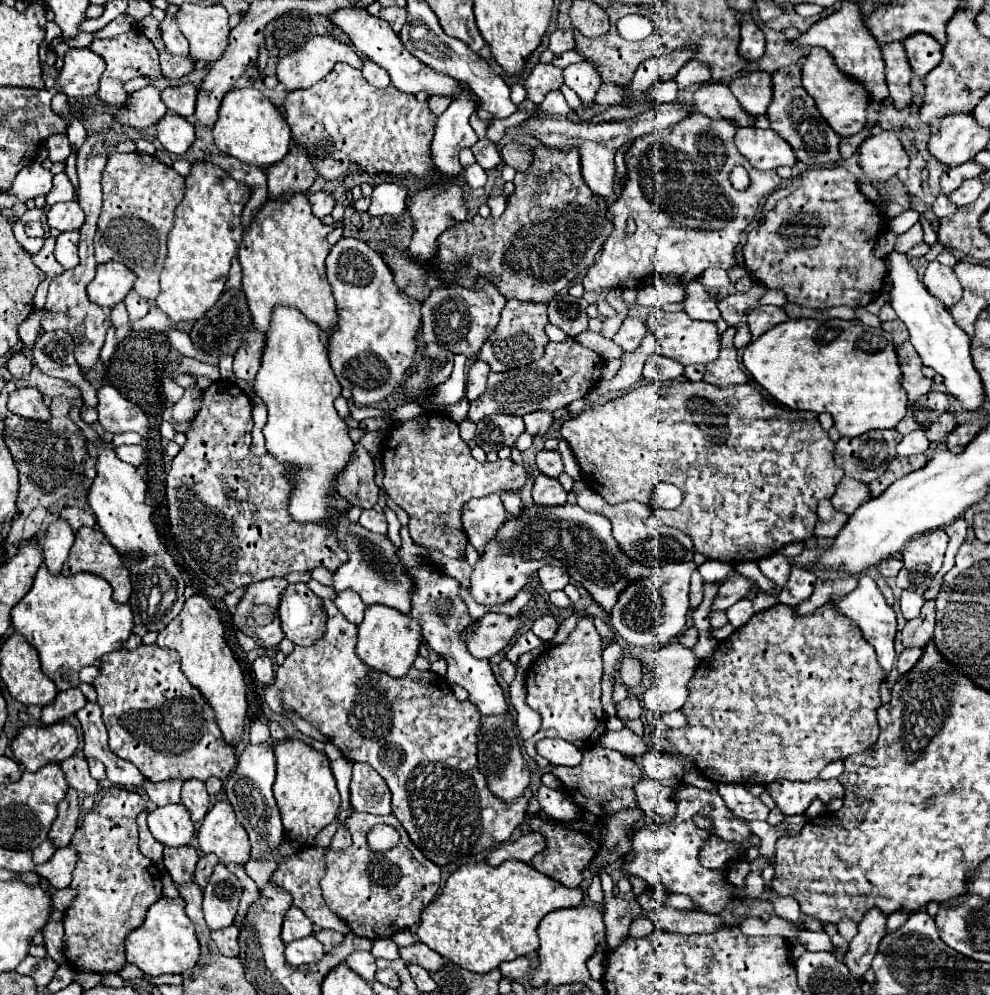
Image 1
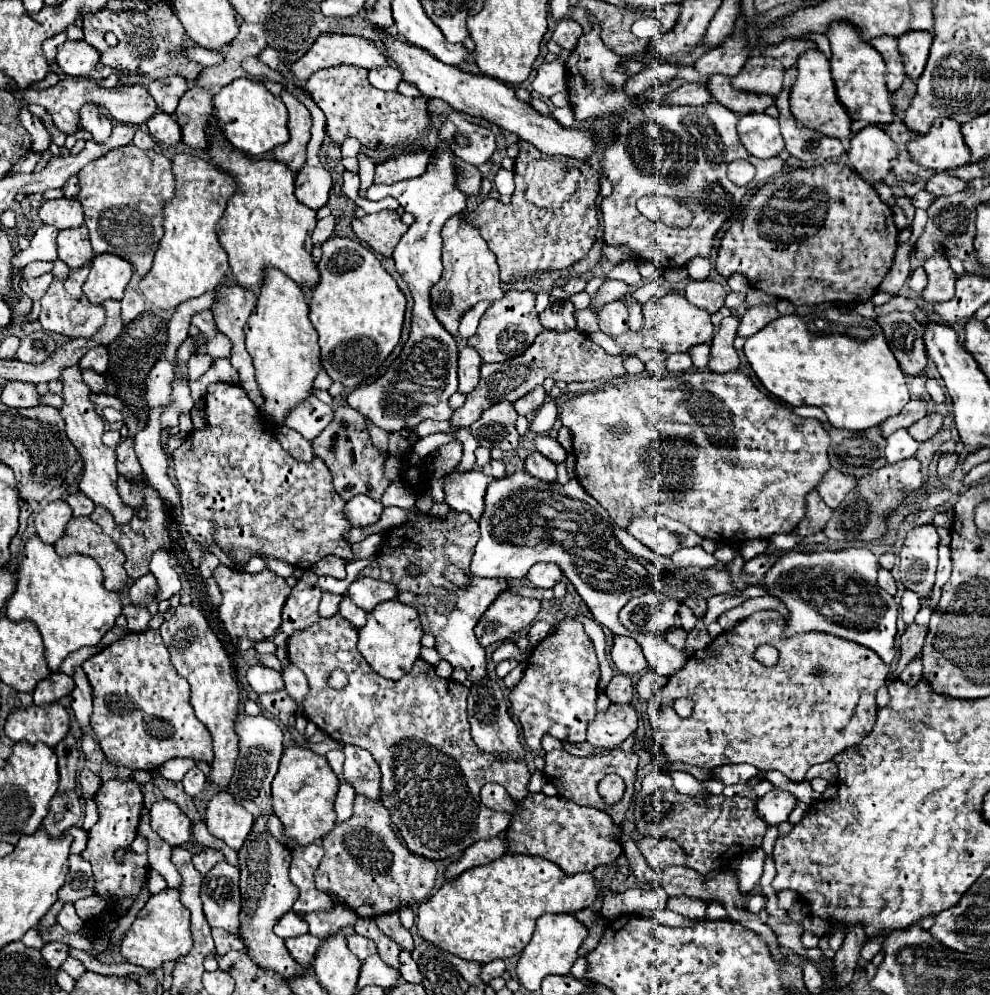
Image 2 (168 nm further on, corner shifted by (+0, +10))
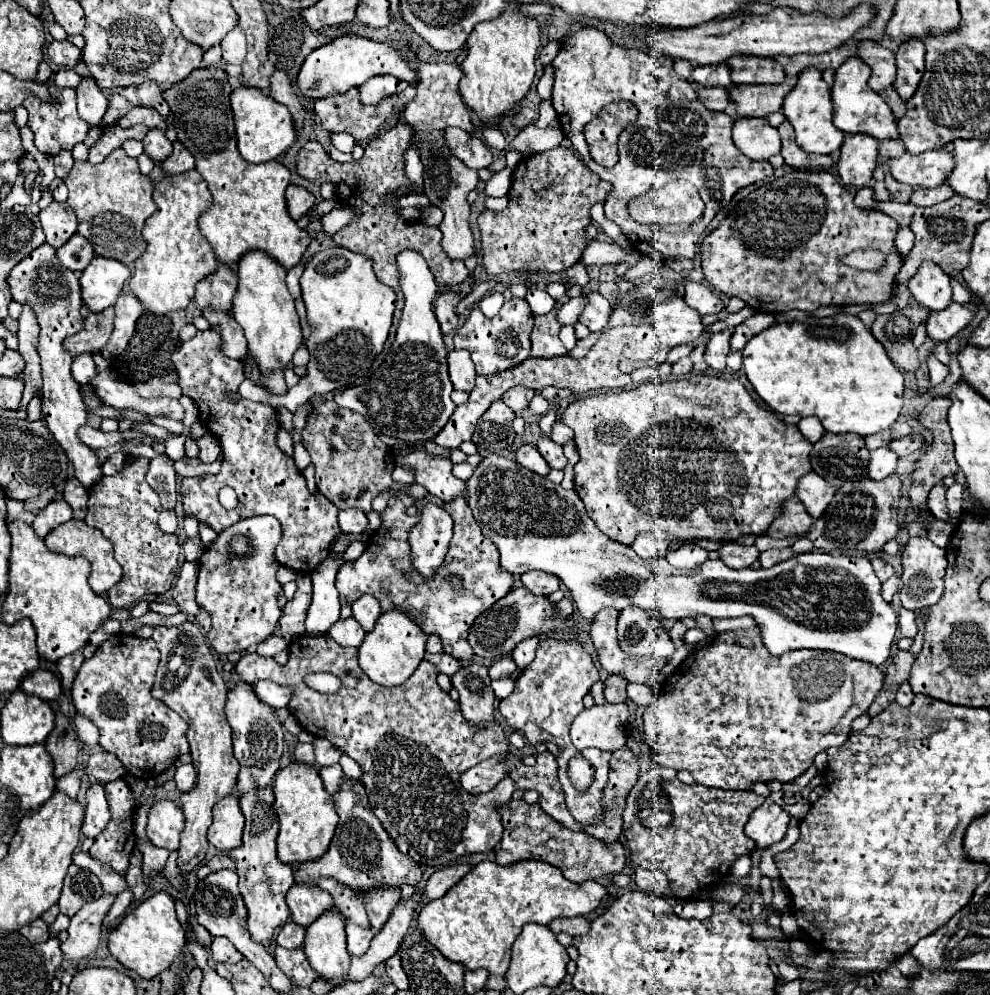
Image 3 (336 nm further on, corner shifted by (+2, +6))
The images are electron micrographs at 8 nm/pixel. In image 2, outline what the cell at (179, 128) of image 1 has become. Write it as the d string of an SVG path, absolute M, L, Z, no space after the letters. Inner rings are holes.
M156 113L146 125L148 125L150 135L162 145L176 145L180 141L180 137L182 137L180 125L176 125L172 115Z

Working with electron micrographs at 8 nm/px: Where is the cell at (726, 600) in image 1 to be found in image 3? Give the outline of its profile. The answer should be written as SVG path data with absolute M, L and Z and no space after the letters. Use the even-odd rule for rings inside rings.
M788 547L788 549L782 549L782 551L766 551L766 553L760 553L760 567L764 567L764 569L768 569L768 567L774 567L774 565L778 565L780 561L786 561L788 557L792 557L794 553L792 553L792 549Z

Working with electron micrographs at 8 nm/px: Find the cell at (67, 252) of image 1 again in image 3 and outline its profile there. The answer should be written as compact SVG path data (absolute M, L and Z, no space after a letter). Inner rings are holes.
M76 233L62 247L56 249L56 257L62 267L72 269L74 273L82 273L88 267L88 263L92 261L94 249L82 235Z

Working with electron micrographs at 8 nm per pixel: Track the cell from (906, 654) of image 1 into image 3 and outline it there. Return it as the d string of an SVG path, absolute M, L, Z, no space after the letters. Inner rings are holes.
M904 681L904 683L898 687L898 691L896 691L896 703L902 705L902 707L908 707L908 705L912 703L912 699L914 699L914 693L912 693L912 689L910 689L910 683Z

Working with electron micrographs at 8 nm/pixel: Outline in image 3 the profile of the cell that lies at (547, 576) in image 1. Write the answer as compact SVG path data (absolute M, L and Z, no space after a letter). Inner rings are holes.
M528 571L520 579L522 579L522 585L530 589L534 595L550 595L558 591L558 585L560 585L560 579L556 575L550 575L544 571Z

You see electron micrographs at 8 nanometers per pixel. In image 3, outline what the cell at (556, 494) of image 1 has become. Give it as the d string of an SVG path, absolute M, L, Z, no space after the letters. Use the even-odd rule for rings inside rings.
M522 445L522 447L516 451L516 461L518 461L522 467L526 467L526 469L542 475L542 477L546 477L548 471L550 471L550 467L548 467L548 463L544 461L544 457L542 457L542 455L538 453L538 449L532 447L532 445Z

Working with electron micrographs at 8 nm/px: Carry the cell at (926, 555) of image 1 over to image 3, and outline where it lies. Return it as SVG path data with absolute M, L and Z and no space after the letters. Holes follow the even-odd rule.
M910 537L902 551L902 589L900 589L900 601L902 607L910 611L918 611L922 607L934 605L944 589L944 569L946 569L946 551L936 547L928 537Z

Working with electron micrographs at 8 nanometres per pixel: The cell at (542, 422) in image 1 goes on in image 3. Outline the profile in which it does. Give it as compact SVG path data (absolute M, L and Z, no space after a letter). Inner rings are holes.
M512 387L508 393L504 393L504 403L512 409L512 411L516 411L516 413L522 413L522 411L526 411L528 409L528 403L532 401L532 397L536 395L536 391L534 389L528 389L528 387Z

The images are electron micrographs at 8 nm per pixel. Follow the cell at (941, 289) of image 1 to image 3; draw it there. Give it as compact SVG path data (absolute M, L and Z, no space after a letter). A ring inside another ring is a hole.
M924 261L908 287L912 297L930 311L946 309L952 303L950 277L934 261Z

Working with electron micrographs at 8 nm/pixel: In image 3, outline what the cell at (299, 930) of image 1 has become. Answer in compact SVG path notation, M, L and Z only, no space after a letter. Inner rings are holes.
M286 923L282 929L280 929L280 933L278 933L278 937L276 937L276 943L280 945L280 947L284 947L284 949L296 949L296 947L302 947L302 943L304 943L304 933L306 933L306 929L302 927L302 925L296 925L296 923Z

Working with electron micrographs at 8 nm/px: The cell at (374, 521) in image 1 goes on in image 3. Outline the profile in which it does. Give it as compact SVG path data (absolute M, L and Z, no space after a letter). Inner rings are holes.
M344 509L338 513L338 525L342 533L364 533L368 527L368 517L362 509Z

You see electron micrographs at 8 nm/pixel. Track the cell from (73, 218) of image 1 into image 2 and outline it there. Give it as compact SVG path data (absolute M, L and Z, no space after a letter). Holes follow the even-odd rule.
M54 199L54 201L46 201L40 207L40 219L46 225L54 225L58 231L62 229L74 229L80 227L84 223L84 215L82 215L82 205L78 205L76 199Z

